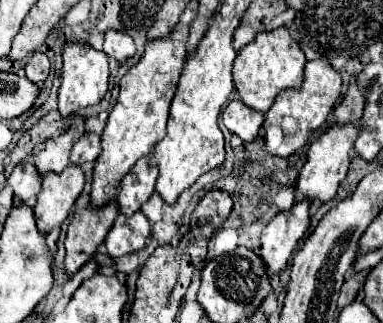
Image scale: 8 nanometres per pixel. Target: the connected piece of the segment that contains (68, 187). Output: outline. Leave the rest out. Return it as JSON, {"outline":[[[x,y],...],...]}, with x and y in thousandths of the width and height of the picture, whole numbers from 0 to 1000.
{"outline":[[[180,511],[164,536],[123,536],[107,554],[107,591],[86,641],[102,721],[128,721],[175,678],[206,598],[217,591],[222,542],[211,517]]]}

